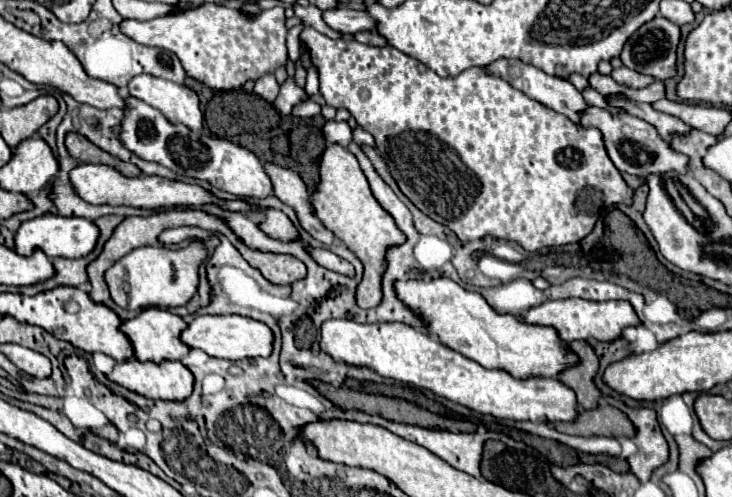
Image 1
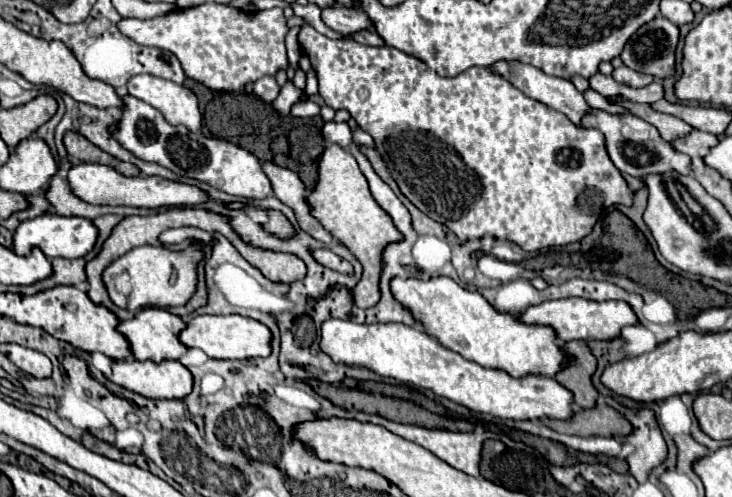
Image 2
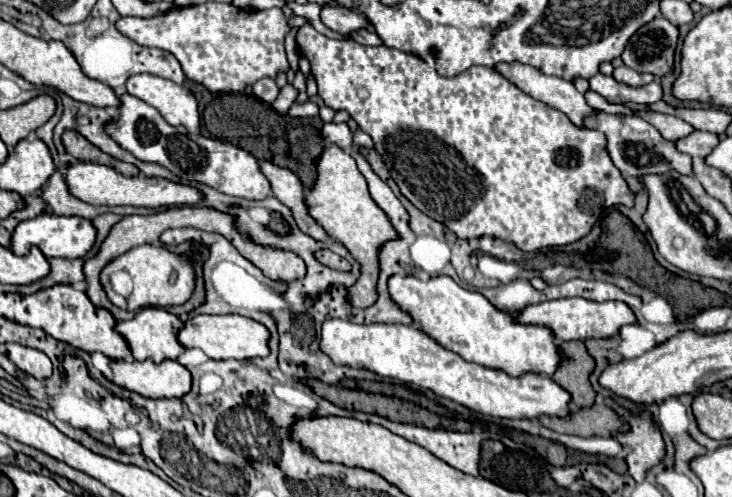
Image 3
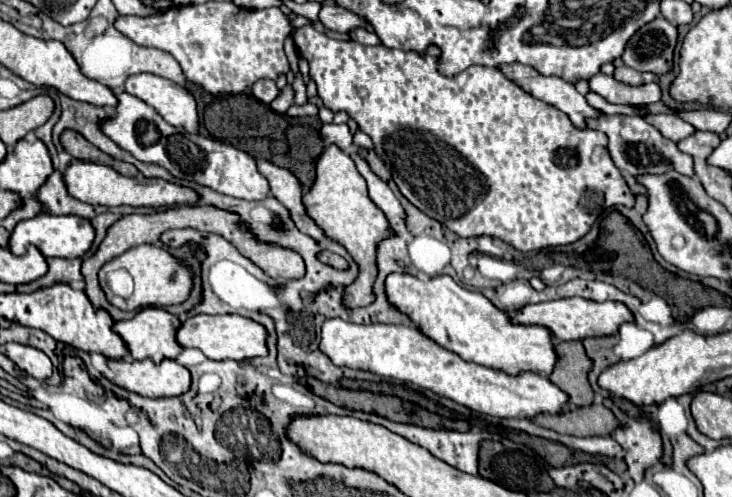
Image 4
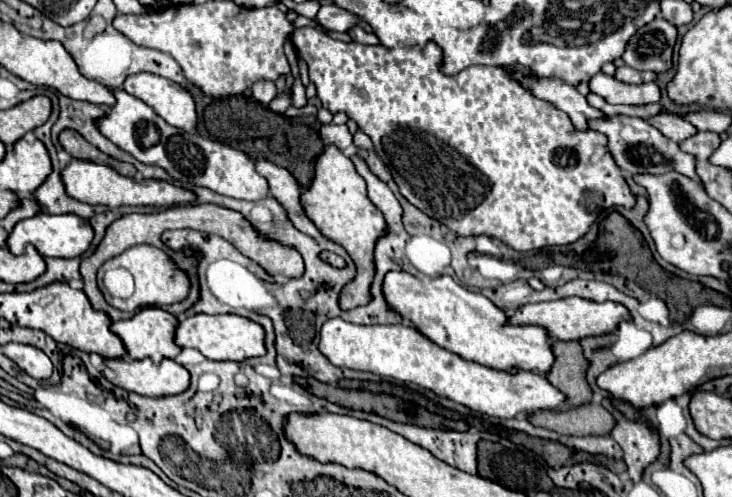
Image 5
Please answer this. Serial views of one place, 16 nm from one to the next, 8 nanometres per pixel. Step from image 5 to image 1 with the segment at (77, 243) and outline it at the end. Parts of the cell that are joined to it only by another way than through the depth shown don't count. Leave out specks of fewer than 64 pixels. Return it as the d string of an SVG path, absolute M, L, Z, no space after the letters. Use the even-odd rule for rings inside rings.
M44 214L44 216L38 216L34 220L24 222L18 228L16 252L22 254L22 256L30 256L38 248L44 254L48 254L50 258L58 258L58 256L62 256L62 258L82 258L82 256L88 256L94 250L98 236L100 236L100 230L92 220L76 218L76 216L66 218L66 216L58 216L58 214Z

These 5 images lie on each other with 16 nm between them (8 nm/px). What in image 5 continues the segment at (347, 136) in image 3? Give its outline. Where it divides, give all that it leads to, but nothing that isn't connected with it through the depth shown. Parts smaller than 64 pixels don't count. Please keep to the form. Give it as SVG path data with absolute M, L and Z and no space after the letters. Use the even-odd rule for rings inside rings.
M326 124L326 126L322 126L320 136L326 146L338 146L342 152L352 146L352 134L348 132L346 124L340 124L340 126Z

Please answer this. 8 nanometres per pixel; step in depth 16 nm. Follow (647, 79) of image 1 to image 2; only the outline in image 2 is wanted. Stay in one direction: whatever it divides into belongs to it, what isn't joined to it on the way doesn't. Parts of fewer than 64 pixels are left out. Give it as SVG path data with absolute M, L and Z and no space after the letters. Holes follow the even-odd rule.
M626 66L616 68L616 70L612 72L612 78L614 78L616 82L620 82L620 84L630 86L630 88L642 88L642 86L648 86L648 84L654 82L652 76L648 76L648 74L640 74L640 72L630 70L630 68L626 68Z

